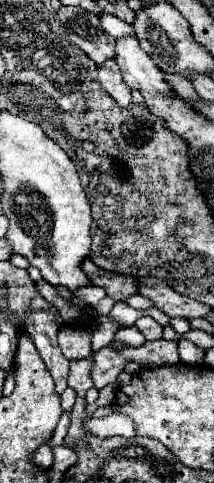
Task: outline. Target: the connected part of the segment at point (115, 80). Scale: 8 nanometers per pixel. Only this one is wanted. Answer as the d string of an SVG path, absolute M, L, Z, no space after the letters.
M108 59L108 61L104 61L102 65L96 65L96 77L98 77L100 85L104 87L104 91L106 91L110 97L114 97L118 105L126 107L126 105L132 103L130 87L122 81L122 75L120 75L114 59Z

